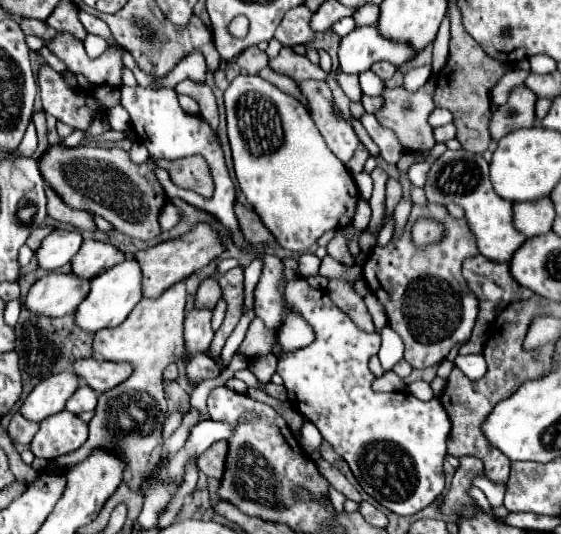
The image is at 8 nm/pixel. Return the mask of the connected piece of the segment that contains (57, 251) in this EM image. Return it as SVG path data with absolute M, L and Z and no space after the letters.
M54 229L34 251L38 259L38 267L46 271L60 269L62 265L70 263L70 259L80 249L82 235L78 231L66 231L66 229Z

